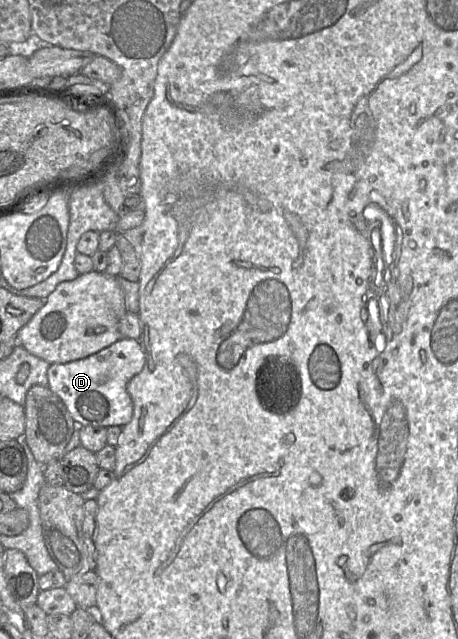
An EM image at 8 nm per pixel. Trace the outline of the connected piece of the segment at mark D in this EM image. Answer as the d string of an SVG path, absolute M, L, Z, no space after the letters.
M122 337L110 346L82 359L51 363L47 386L63 401L78 426L124 426L133 416L127 383L143 369L145 353L139 339Z

